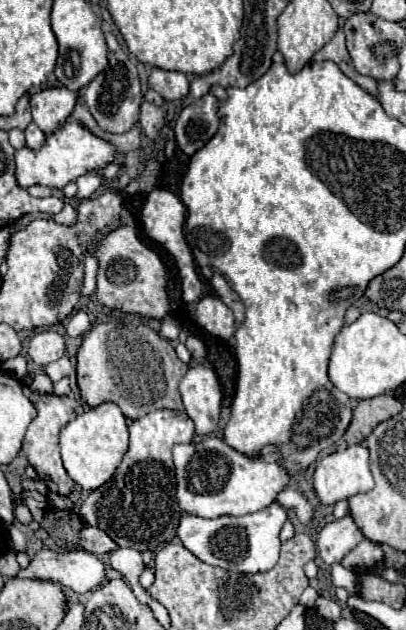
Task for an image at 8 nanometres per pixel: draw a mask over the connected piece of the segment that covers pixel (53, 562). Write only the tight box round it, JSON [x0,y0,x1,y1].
[17,549,105,593]

